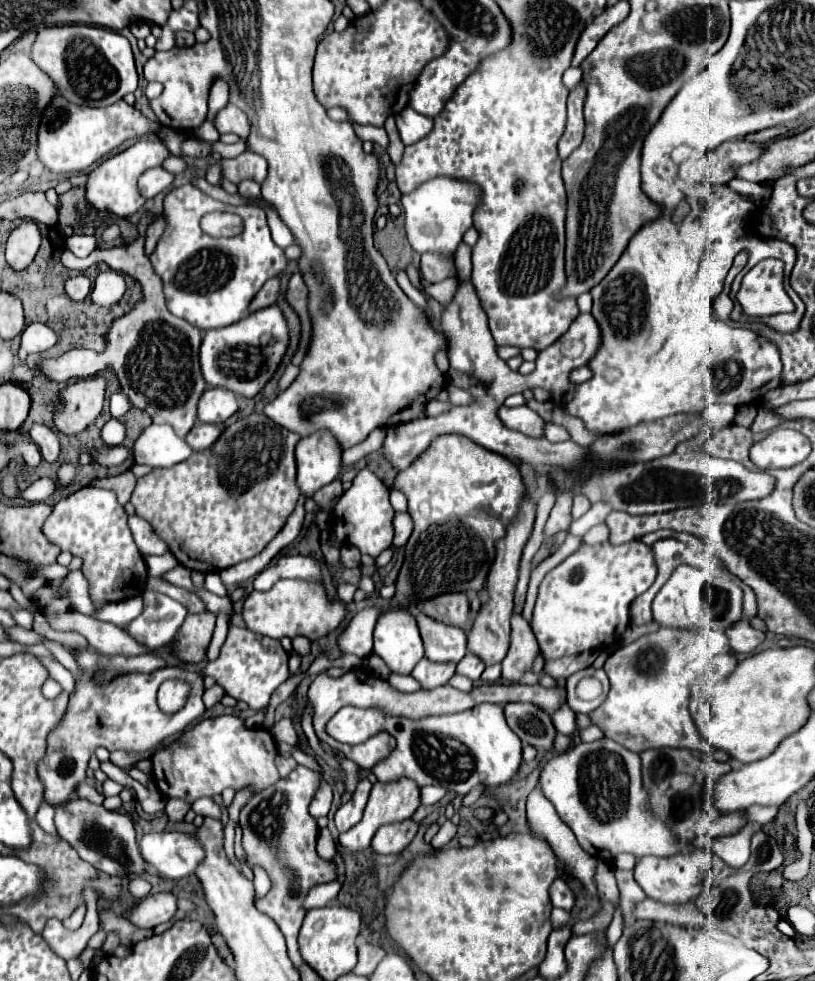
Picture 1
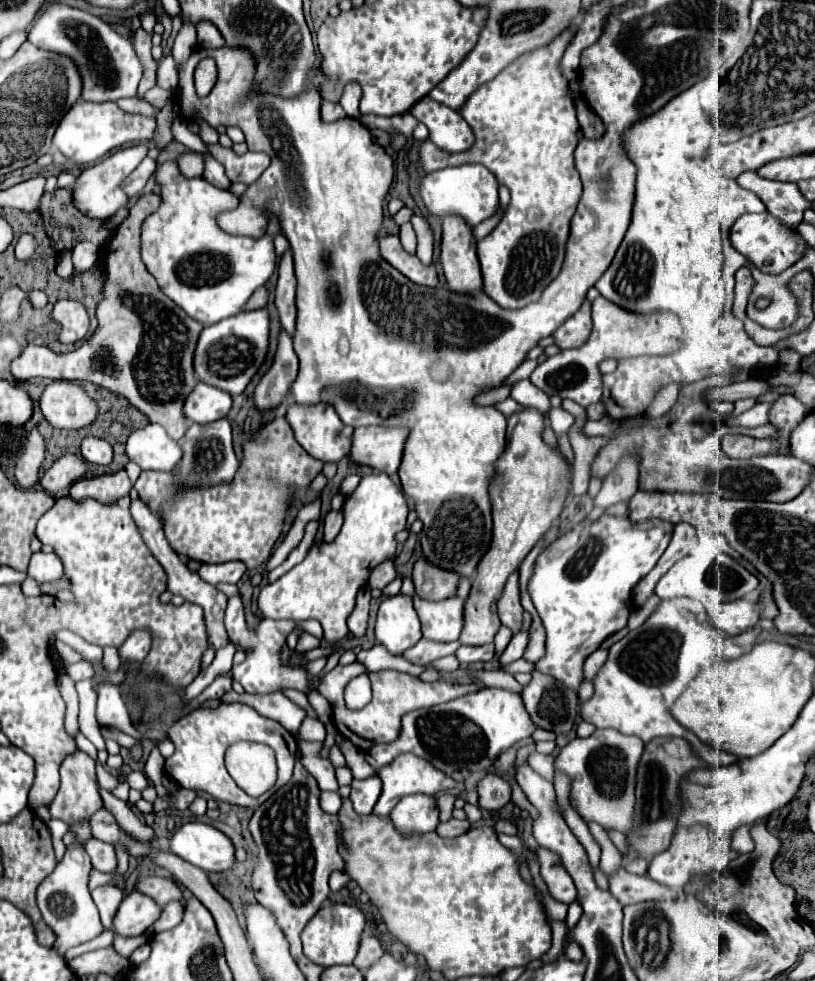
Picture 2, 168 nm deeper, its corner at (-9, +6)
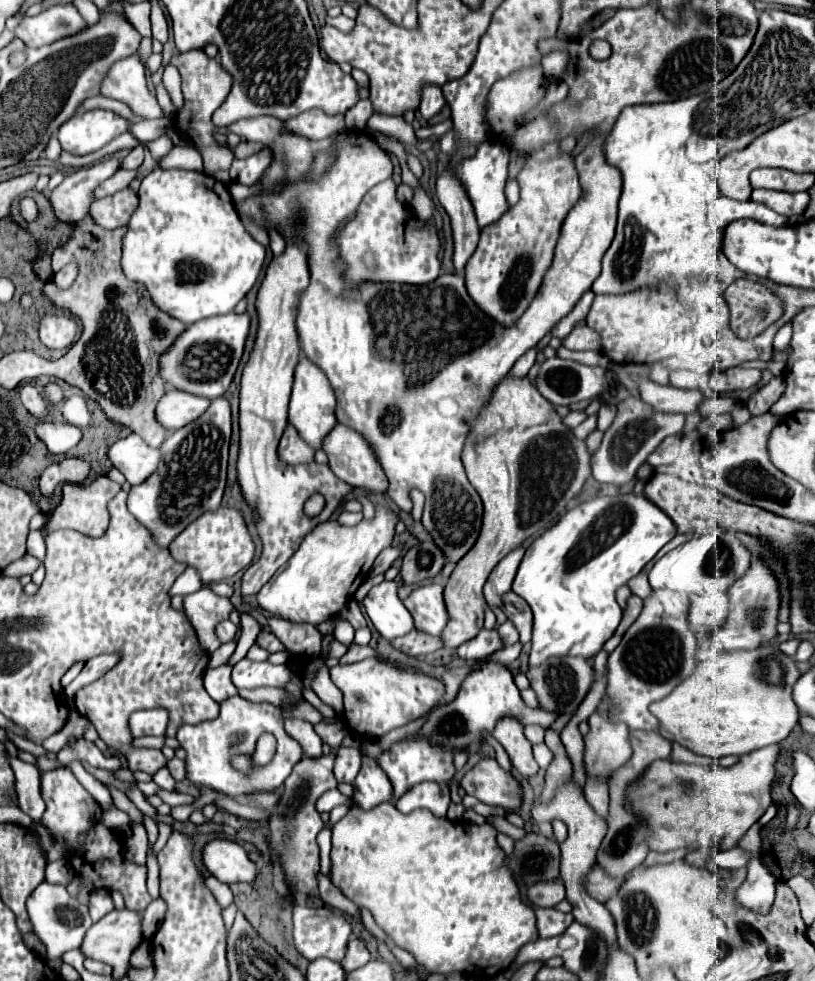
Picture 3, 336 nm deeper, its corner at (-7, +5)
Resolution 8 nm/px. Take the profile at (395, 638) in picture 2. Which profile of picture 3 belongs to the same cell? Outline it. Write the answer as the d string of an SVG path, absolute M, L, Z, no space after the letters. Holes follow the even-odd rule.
M382 582L374 586L368 596L362 600L366 614L370 616L378 634L386 640L394 640L406 636L414 628L412 614L406 610L402 600L398 598L396 582Z

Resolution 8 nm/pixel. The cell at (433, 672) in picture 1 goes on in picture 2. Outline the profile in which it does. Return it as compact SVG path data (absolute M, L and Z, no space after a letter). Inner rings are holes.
M422 639L418 641L418 645L410 647L410 651L404 653L404 657L416 665L426 665L434 659L440 659L440 657L446 657L446 655L452 655L456 649L460 647L460 641L450 641L450 643L436 643L436 641L428 641L428 639Z

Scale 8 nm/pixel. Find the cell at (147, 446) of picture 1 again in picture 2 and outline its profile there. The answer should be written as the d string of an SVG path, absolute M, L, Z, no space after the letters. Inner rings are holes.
M146 425L130 433L126 455L142 471L170 471L182 457L182 449L160 425Z

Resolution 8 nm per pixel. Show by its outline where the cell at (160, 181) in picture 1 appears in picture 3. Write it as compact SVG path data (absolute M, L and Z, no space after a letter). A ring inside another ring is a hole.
M120 170L116 172L112 178L108 178L106 182L102 182L96 190L96 198L104 198L104 196L112 196L124 188L130 186L130 182L136 178L138 170Z

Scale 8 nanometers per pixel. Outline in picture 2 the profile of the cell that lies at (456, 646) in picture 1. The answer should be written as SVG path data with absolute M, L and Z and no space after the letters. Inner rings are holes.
M462 577L456 595L446 601L426 601L414 595L414 609L422 621L422 637L430 641L458 641L462 631L462 609L470 592L471 580Z

